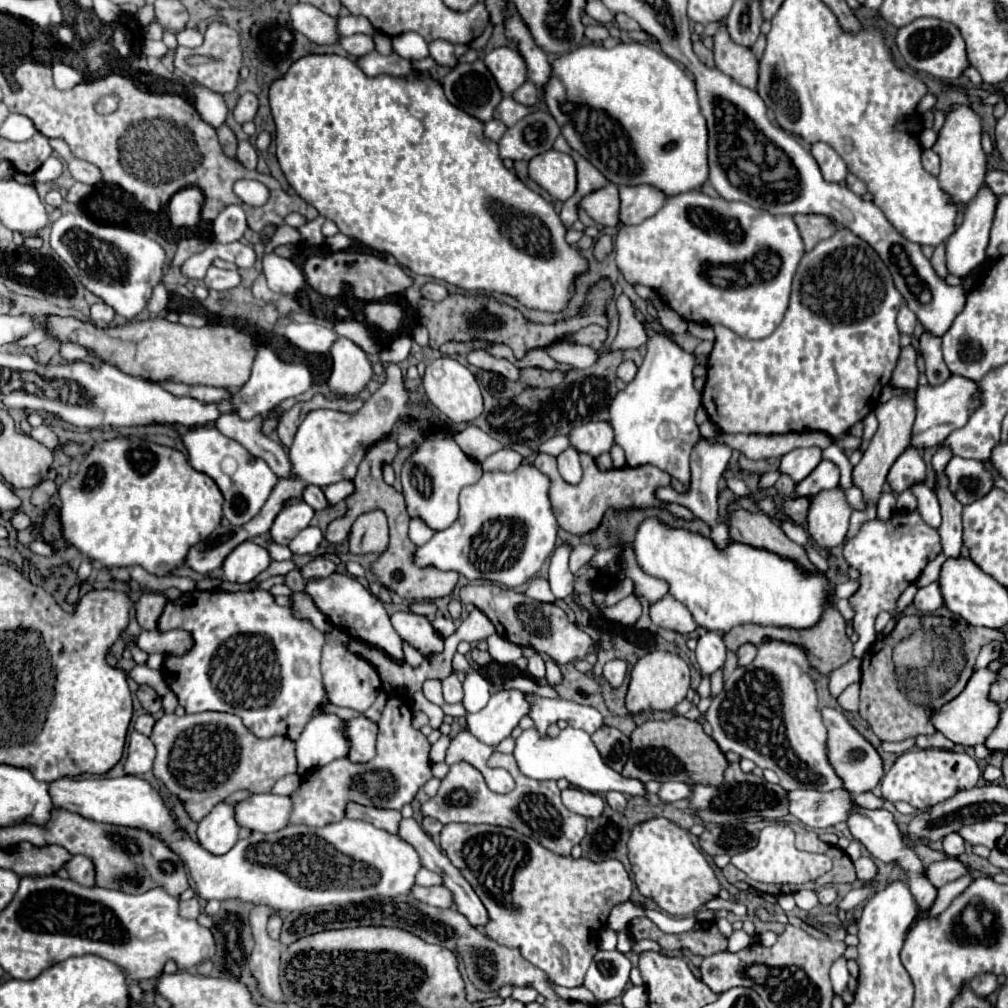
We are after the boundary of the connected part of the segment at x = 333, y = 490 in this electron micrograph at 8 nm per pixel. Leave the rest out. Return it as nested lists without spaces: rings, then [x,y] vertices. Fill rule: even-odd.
[[[342,481],[342,483],[334,483],[334,485],[328,485],[324,489],[326,497],[330,499],[330,505],[338,507],[338,505],[344,505],[346,497],[354,493],[354,483],[352,481]]]

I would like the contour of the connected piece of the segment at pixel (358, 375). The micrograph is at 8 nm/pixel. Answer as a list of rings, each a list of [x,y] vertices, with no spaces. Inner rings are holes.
[[[338,337],[332,347],[332,373],[328,385],[338,395],[356,395],[372,379],[372,363],[362,347],[346,337]]]

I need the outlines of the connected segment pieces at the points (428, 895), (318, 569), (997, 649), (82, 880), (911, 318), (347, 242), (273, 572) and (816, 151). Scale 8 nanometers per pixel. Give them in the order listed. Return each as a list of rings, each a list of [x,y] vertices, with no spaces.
[[[414,885],[410,891],[418,901],[426,903],[426,905],[436,905],[436,907],[450,907],[454,901],[450,899],[450,891],[446,891],[446,887],[436,885],[436,887],[420,887]]]
[[[322,557],[306,563],[304,567],[300,567],[300,573],[302,573],[302,577],[304,577],[306,581],[310,581],[310,579],[320,579],[320,577],[328,577],[328,575],[332,575],[334,571],[336,571],[334,561],[322,559]]]
[[[992,641],[990,645],[984,645],[978,659],[976,659],[976,669],[982,669],[982,667],[988,667],[990,661],[998,659],[1002,653],[1002,643],[1000,641]]]
[[[74,855],[64,869],[68,871],[70,879],[76,881],[78,885],[84,887],[92,887],[94,885],[94,867],[90,867],[90,859],[86,859],[84,855]]]
[[[902,305],[900,311],[898,311],[898,331],[900,331],[900,333],[908,333],[908,335],[912,335],[916,323],[918,323],[916,315],[914,315],[906,305]]]
[[[338,233],[332,237],[327,238],[325,243],[332,252],[336,252],[350,247],[352,244],[352,239],[342,233]]]
[[[272,560],[268,569],[266,569],[266,571],[264,571],[264,573],[262,573],[262,575],[258,575],[254,579],[254,581],[261,582],[272,576],[286,575],[286,573],[288,573],[288,571],[291,571],[293,569],[295,569],[295,565],[294,565],[293,561],[291,561],[291,560],[282,561],[282,562]]]
[[[826,143],[812,145],[812,157],[816,159],[826,181],[842,183],[846,179],[846,175],[848,175],[846,163],[842,163],[840,155],[832,147],[826,147]]]

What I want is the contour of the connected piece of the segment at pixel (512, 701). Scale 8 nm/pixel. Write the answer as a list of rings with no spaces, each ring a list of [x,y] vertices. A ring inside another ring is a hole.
[[[500,691],[492,695],[482,711],[466,715],[468,731],[486,745],[498,745],[502,739],[510,737],[518,721],[530,711],[522,695],[522,691]]]

